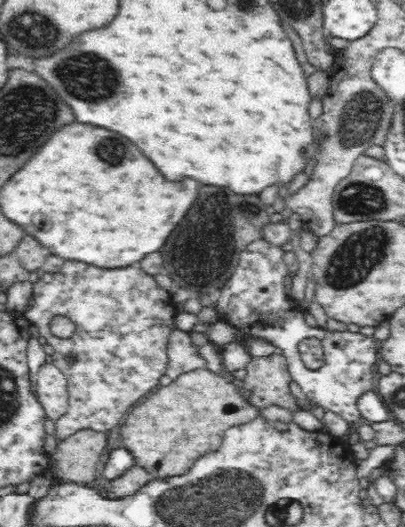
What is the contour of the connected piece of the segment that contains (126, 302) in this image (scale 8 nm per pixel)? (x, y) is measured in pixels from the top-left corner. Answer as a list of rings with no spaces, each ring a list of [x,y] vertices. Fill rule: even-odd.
[[[65,261],[63,263],[63,269],[59,273],[51,273],[51,275],[43,275],[41,279],[34,283],[33,303],[31,307],[26,309],[22,316],[28,321],[35,323],[39,328],[41,336],[47,339],[46,343],[51,345],[54,349],[52,355],[52,363],[55,364],[65,376],[67,382],[67,411],[63,415],[59,415],[55,419],[56,434],[57,438],[63,439],[79,429],[93,429],[95,431],[106,432],[112,429],[121,422],[121,419],[126,415],[127,411],[133,406],[133,403],[137,403],[137,399],[141,399],[145,393],[149,393],[153,387],[159,385],[159,379],[165,375],[167,369],[168,357],[166,354],[168,341],[170,340],[171,334],[178,329],[177,324],[174,322],[177,309],[176,304],[171,299],[168,291],[161,289],[155,281],[153,275],[147,275],[143,269],[139,267],[127,267],[127,269],[97,269],[93,265],[85,265],[85,263],[75,263],[75,261]],[[55,315],[63,315],[68,317],[75,324],[75,331],[71,337],[60,339],[54,336],[49,331],[49,321]]]

